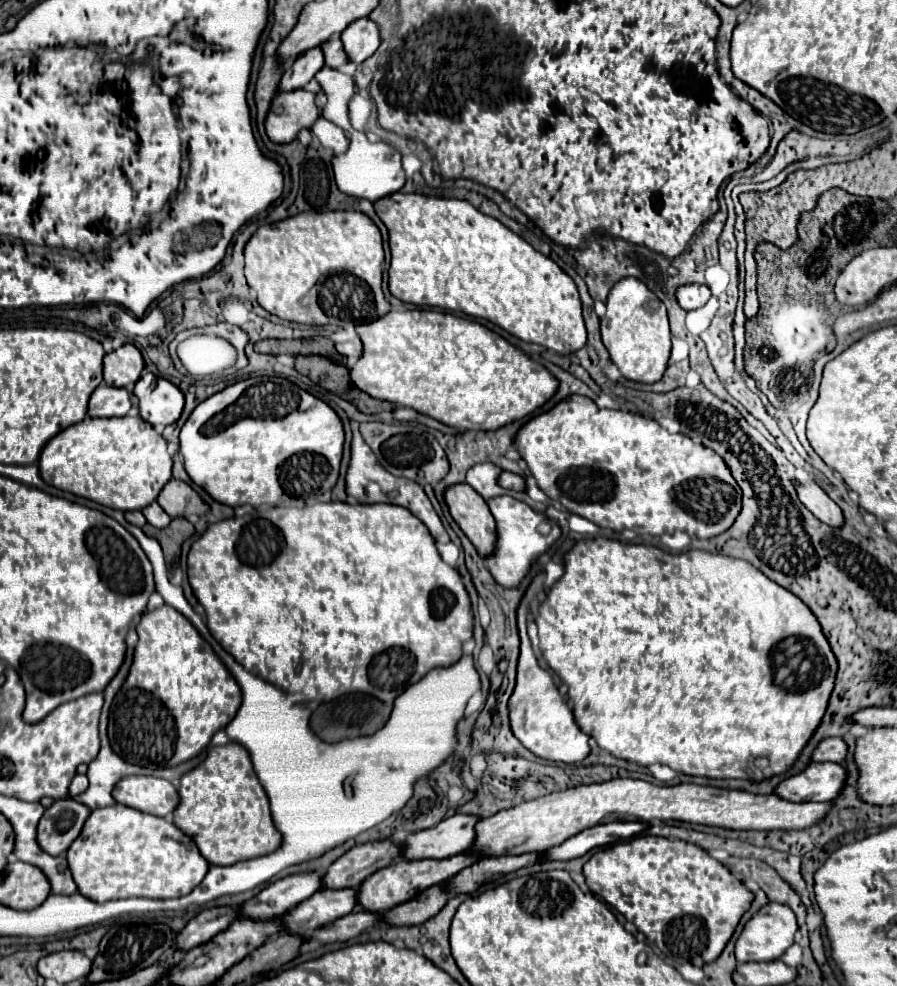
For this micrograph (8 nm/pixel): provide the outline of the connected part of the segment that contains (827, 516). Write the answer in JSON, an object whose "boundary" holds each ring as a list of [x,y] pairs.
{"boundary":[[[794,482],[794,488],[798,492],[798,500],[824,524],[828,526],[842,526],[842,510],[838,508],[838,504],[834,500],[830,500],[830,496],[816,484],[816,482]]]}

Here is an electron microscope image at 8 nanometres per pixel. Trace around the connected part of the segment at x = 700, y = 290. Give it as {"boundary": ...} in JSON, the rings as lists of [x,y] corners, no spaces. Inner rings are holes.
{"boundary":[[[686,284],[686,286],[680,286],[678,292],[676,292],[676,298],[678,298],[678,304],[684,308],[684,310],[696,310],[696,308],[702,308],[708,300],[710,300],[712,292],[708,286],[704,284]]]}

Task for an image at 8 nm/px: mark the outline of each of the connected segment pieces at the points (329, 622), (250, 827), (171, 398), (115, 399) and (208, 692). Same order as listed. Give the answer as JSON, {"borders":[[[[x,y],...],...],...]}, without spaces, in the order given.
{"borders":[[[[328,502],[314,504],[306,508],[258,508],[252,514],[242,518],[228,518],[208,526],[208,530],[194,540],[188,552],[188,582],[192,586],[194,596],[204,606],[206,624],[216,642],[228,650],[246,670],[252,670],[264,682],[272,682],[280,686],[286,694],[294,696],[296,704],[306,702],[330,702],[342,694],[362,692],[378,698],[386,706],[390,706],[408,686],[416,684],[434,668],[446,668],[460,660],[462,642],[472,638],[472,614],[470,614],[470,598],[464,590],[462,578],[456,568],[442,562],[434,538],[428,528],[412,516],[402,506],[392,504],[346,504],[346,502]]],[[[236,742],[210,746],[208,756],[194,770],[186,772],[178,788],[180,802],[174,810],[174,824],[188,834],[210,864],[236,864],[274,852],[282,834],[274,828],[268,798],[260,786],[248,750]]],[[[148,372],[136,382],[134,394],[138,398],[140,416],[152,426],[174,424],[184,408],[182,392],[168,380]]],[[[100,384],[88,402],[90,418],[112,418],[126,416],[130,410],[130,396],[124,388],[114,388],[108,384]]],[[[160,606],[156,610],[146,610],[142,620],[136,624],[138,644],[134,650],[134,662],[130,666],[128,678],[116,694],[110,720],[108,738],[110,746],[120,758],[142,768],[172,768],[200,754],[212,740],[212,736],[222,730],[238,712],[242,702],[240,688],[220,658],[214,654],[212,646],[194,630],[188,618],[170,606]]]]}

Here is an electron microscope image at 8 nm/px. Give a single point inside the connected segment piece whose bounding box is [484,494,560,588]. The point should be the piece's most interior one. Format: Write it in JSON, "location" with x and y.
{"location":[523,534]}

